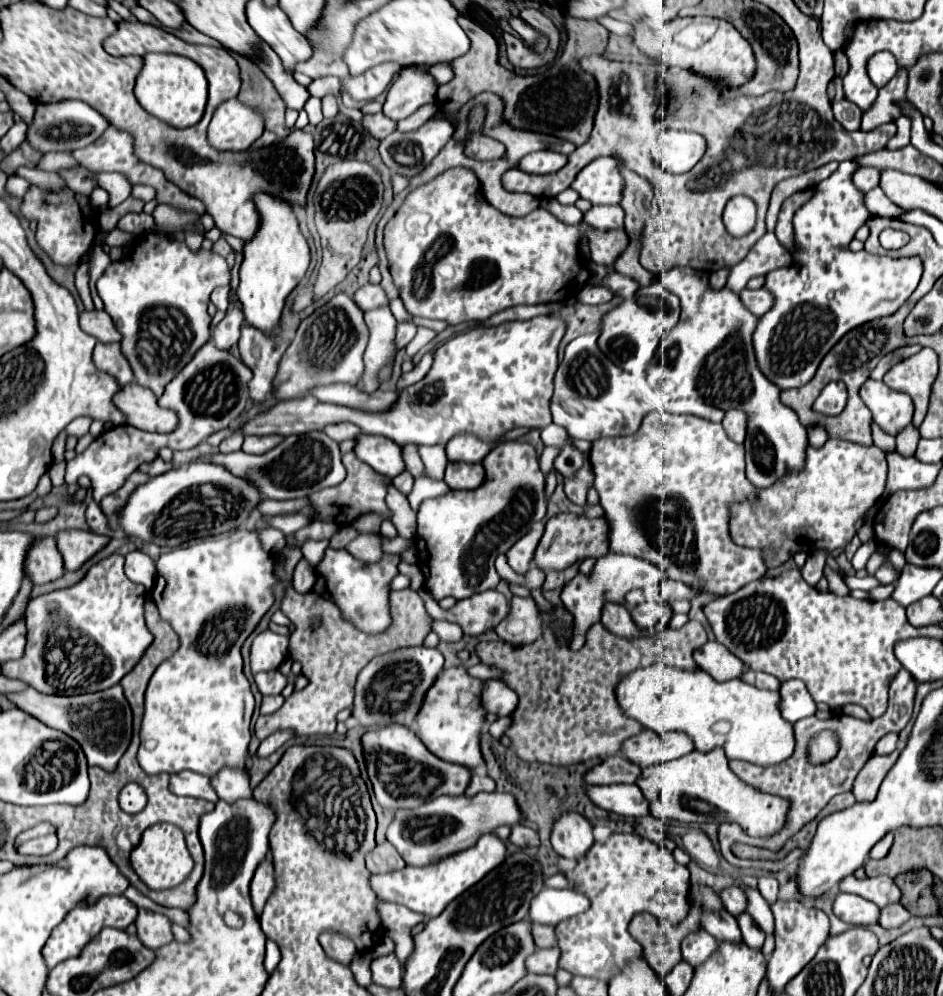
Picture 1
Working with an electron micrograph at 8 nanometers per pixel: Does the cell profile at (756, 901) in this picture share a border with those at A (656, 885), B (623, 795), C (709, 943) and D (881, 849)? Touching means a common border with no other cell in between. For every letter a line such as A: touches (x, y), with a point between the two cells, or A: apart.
A: apart
B: apart
C: apart
D: apart

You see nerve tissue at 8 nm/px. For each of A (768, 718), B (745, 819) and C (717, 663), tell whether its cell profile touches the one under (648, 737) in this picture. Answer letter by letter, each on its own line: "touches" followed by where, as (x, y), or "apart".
A: touches (672, 731)
B: touches (668, 760)
C: apart

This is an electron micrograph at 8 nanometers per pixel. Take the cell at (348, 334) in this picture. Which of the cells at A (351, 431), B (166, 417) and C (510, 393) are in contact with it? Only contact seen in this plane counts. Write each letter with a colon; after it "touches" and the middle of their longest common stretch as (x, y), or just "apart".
A: apart
B: apart
C: touches (294, 397)

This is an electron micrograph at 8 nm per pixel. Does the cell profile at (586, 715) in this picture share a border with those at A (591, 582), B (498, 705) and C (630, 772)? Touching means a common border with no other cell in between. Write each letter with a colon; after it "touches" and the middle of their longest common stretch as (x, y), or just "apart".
A: touches (584, 639)
B: touches (515, 693)
C: touches (612, 755)

